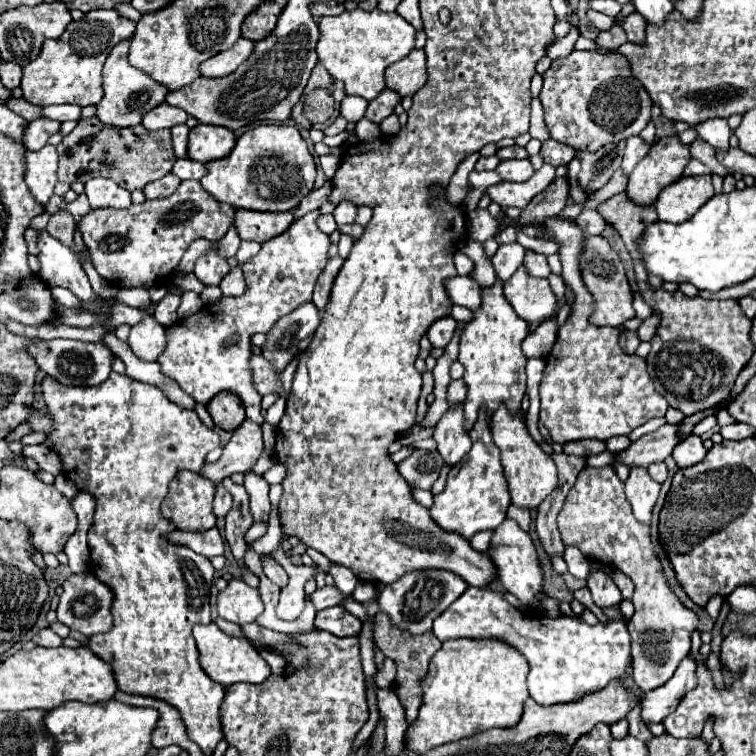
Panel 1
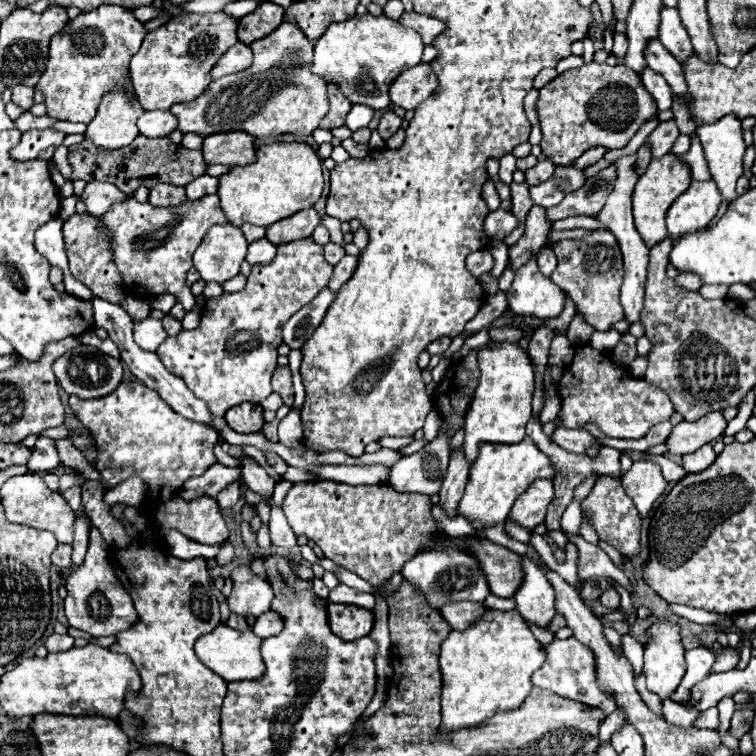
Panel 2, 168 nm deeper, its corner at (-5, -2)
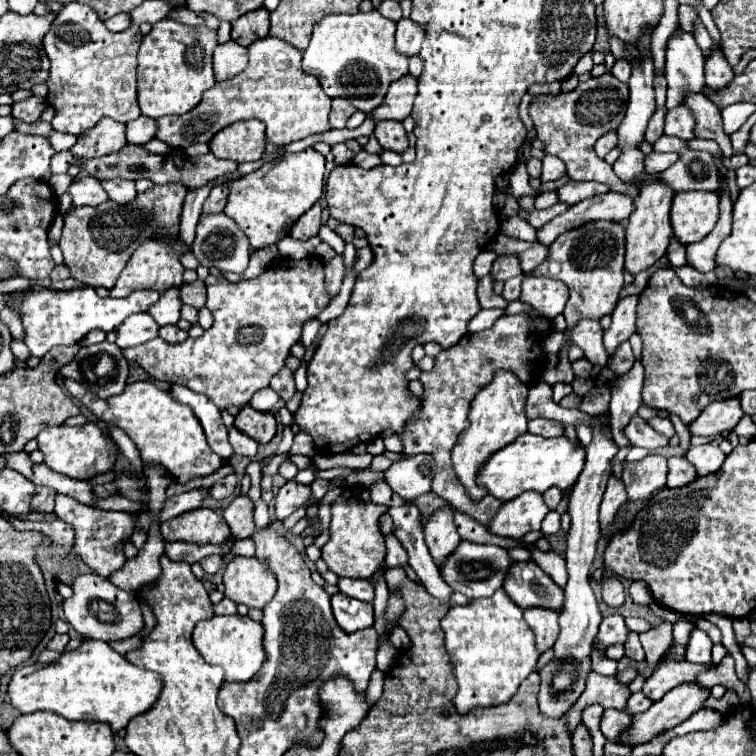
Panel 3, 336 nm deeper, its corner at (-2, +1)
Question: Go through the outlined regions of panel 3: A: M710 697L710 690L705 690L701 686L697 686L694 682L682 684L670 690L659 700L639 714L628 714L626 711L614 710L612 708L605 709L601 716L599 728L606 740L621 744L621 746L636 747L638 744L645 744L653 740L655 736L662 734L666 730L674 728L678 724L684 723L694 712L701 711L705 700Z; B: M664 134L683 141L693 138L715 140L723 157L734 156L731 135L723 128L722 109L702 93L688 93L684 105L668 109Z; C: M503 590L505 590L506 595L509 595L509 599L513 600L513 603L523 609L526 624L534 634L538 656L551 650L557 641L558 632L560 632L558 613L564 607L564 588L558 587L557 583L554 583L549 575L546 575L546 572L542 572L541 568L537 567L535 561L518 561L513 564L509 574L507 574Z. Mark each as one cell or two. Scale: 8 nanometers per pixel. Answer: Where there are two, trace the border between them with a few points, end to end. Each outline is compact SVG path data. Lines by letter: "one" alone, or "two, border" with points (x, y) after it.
A: two, border (632, 715), (630, 723), (620, 734), (617, 741)
B: two, border (684, 105), (692, 112), (694, 121), (693, 131), (696, 137)
C: two, border (523, 609), (532, 606), (545, 607), (553, 609), (557, 613)

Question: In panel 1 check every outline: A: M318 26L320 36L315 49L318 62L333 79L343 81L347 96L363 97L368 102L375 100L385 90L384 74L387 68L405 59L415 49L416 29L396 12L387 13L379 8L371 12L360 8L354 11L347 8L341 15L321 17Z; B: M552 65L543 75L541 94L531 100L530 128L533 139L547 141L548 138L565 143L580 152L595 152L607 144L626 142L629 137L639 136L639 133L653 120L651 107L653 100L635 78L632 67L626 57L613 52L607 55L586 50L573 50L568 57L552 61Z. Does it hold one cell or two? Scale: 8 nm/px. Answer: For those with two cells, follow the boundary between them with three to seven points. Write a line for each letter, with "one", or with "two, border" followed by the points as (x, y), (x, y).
A: one
B: two, border (538, 97), (543, 117), (548, 137)

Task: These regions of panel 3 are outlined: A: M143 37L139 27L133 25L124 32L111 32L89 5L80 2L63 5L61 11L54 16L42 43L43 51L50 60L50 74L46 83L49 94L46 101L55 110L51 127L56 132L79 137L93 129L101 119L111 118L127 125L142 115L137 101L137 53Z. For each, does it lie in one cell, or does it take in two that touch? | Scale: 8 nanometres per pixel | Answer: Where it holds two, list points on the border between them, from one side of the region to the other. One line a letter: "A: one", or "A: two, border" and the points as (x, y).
A: one

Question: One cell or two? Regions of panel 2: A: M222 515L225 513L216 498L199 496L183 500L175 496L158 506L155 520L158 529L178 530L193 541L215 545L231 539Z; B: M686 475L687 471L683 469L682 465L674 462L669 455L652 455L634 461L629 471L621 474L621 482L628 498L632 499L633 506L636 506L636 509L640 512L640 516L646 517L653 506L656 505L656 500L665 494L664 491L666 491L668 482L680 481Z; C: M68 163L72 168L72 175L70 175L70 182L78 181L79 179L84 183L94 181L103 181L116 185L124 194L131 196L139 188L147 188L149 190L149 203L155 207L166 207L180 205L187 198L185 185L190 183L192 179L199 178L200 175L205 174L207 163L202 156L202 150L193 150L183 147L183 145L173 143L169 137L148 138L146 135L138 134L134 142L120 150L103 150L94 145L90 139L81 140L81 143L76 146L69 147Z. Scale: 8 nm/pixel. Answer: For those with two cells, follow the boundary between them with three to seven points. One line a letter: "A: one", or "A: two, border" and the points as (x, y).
A: one
B: two, border (647, 457), (659, 468), (667, 482)
C: two, border (184, 186), (159, 183), (149, 190)

